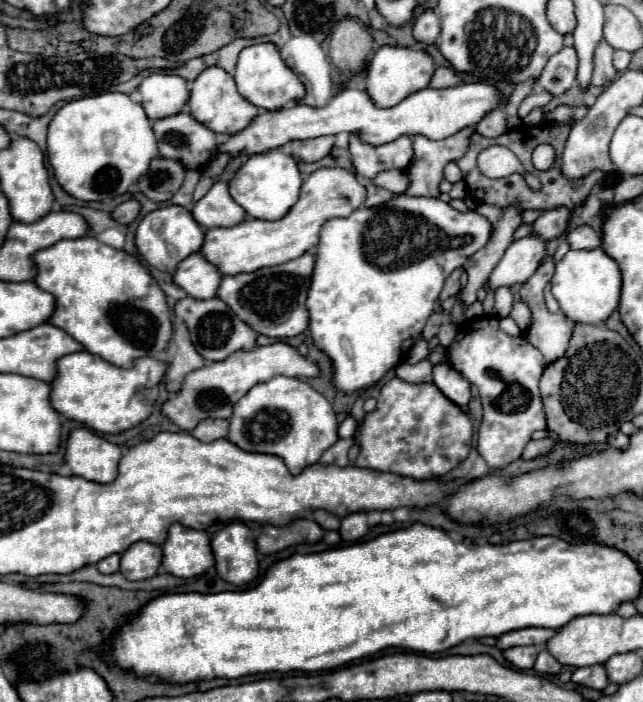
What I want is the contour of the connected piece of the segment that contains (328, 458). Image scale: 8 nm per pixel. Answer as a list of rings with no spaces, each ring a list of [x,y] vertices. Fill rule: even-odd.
[[[338,439],[322,457],[320,457],[320,465],[338,465],[338,467],[346,467],[348,465],[348,449],[352,447],[354,439]]]

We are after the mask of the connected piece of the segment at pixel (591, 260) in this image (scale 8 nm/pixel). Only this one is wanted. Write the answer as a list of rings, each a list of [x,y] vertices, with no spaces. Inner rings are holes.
[[[602,247],[596,249],[572,249],[558,263],[552,277],[552,295],[558,299],[562,313],[576,323],[602,323],[618,307],[620,299],[620,269]]]

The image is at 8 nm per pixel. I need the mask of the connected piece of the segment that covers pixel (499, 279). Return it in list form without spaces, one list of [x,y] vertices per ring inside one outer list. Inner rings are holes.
[[[528,235],[524,239],[514,241],[506,249],[504,257],[494,267],[494,271],[490,273],[488,283],[478,291],[478,301],[484,301],[484,297],[488,295],[488,289],[496,291],[498,287],[512,287],[512,285],[526,283],[528,277],[536,273],[544,255],[546,255],[544,241],[538,237]]]

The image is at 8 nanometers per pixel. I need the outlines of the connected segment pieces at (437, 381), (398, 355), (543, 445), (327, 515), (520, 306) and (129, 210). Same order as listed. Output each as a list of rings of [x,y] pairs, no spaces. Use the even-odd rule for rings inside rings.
[[[448,363],[434,367],[434,385],[456,405],[470,401],[470,383]]]
[[[402,193],[380,209],[360,209],[350,217],[336,217],[324,223],[320,241],[312,249],[316,263],[306,299],[310,337],[314,345],[332,359],[332,385],[344,393],[358,393],[374,387],[404,359],[412,339],[420,337],[432,315],[446,277],[462,267],[466,259],[490,239],[490,223],[482,215],[474,211],[460,213],[448,203],[432,197],[410,197]],[[402,209],[412,209],[412,217],[408,217],[410,225],[404,225],[406,213]]]
[[[544,437],[544,439],[540,439],[540,441],[530,441],[530,443],[526,445],[526,449],[524,449],[522,459],[544,457],[544,455],[548,455],[548,453],[552,451],[552,447],[554,447],[554,439],[552,439],[552,437]]]
[[[314,509],[312,511],[312,517],[314,521],[322,527],[322,529],[338,529],[340,527],[340,519],[330,513],[330,511],[324,511],[324,509]]]
[[[516,301],[510,315],[516,321],[516,325],[520,327],[520,331],[528,331],[530,329],[530,325],[532,325],[532,311],[528,309],[528,305],[524,305],[522,301]]]
[[[130,199],[130,201],[124,201],[122,205],[118,205],[110,215],[112,215],[112,219],[118,221],[120,225],[128,225],[128,223],[132,223],[132,221],[138,217],[138,211],[140,211],[138,201]]]

